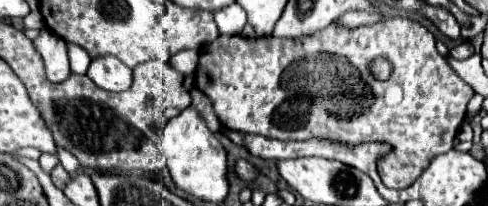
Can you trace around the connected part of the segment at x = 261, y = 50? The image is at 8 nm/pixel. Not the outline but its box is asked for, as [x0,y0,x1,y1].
[194,17,472,189]

